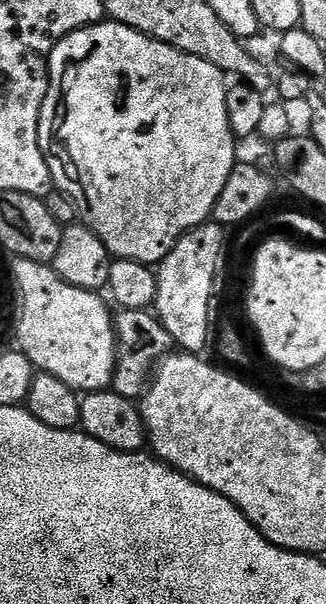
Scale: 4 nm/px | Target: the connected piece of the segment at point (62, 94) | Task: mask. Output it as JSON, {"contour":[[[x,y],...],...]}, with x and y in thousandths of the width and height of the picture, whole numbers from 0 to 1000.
{"contour":[[[347,31],[316,33],[298,41],[264,41],[172,71],[153,88],[153,142],[129,172],[117,205],[123,250],[147,270],[156,301],[227,334],[248,371],[267,373],[353,427],[482,440],[488,432],[509,427],[515,416],[540,409],[540,402],[567,386],[647,364],[656,338],[675,329],[675,316],[687,316],[687,303],[699,303],[699,290],[712,290],[724,272],[724,228],[699,204],[696,139],[696,129],[650,104],[601,91],[577,91],[515,71],[457,61],[423,48],[371,41]]]}

